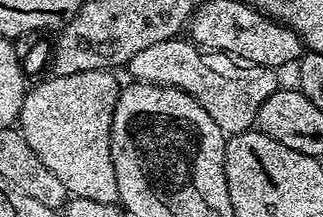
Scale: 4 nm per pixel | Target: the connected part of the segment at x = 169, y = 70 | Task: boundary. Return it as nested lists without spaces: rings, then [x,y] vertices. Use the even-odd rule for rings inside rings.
[[[187,38],[157,42],[157,46],[141,50],[141,54],[132,58],[125,68],[135,75],[132,77],[136,81],[179,88],[189,94],[228,137],[252,131],[262,103],[281,88],[280,73],[276,69],[240,62],[223,52],[201,50],[198,44],[192,44]]]

